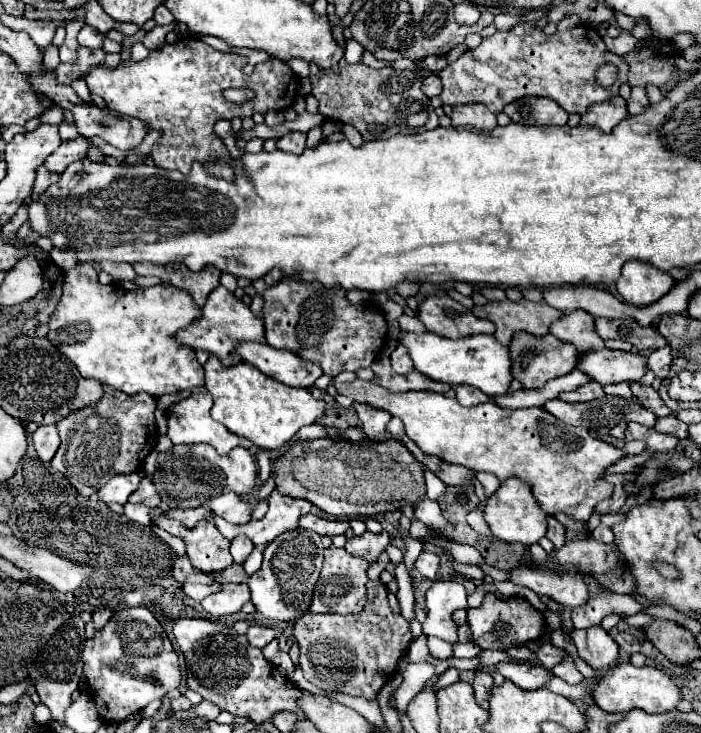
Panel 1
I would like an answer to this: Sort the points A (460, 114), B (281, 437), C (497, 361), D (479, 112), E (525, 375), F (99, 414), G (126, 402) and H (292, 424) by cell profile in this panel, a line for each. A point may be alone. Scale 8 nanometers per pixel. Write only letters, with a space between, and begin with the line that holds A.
A D
B H
C
E
F G

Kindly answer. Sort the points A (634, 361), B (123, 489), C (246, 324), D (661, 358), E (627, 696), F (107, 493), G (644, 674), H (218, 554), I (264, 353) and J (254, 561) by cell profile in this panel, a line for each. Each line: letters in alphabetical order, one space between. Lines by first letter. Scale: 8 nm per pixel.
A
B F
C
D
E G
H
I
J

